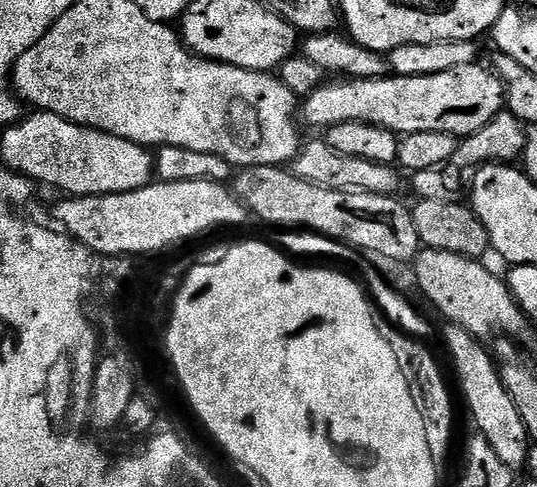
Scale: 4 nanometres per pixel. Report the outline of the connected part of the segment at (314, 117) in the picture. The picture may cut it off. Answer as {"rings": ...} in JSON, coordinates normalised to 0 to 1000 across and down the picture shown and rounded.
{"rings":[[[885,129],[881,133],[866,133],[864,138],[842,138],[842,146],[819,146],[819,154],[782,154],[780,158],[743,158],[739,154],[721,154],[708,160],[670,160],[657,162],[622,162],[622,168],[601,170],[592,177],[588,187],[581,187],[570,197],[559,216],[559,240],[564,251],[570,248],[577,257],[587,257],[594,269],[613,265],[616,257],[641,255],[644,248],[669,248],[674,255],[706,257],[709,263],[723,265],[734,275],[754,277],[758,273],[780,273],[782,269],[827,269],[827,277],[842,277],[855,285],[879,277],[886,269],[894,269],[894,261],[901,261],[901,253],[909,253],[926,232],[937,230],[942,211],[942,177],[927,160],[927,152],[920,148],[918,140],[898,136],[898,129]]]}

